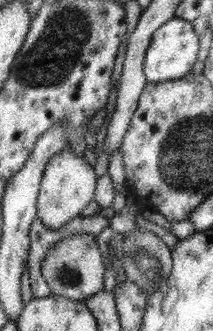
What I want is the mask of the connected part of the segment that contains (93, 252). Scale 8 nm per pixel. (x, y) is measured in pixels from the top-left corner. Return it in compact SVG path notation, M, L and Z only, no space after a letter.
M79 232L57 242L55 246L51 246L40 264L42 276L47 280L54 295L73 301L84 301L105 288L104 262L100 246L88 232Z

